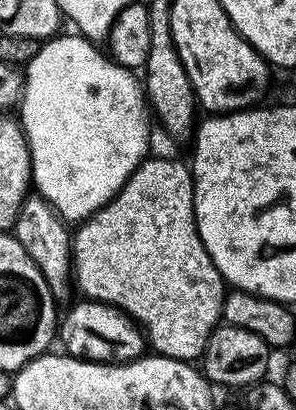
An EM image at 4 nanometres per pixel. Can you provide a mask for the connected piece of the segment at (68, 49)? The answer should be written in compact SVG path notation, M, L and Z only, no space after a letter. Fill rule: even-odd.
M56 35L50 39L44 40L43 45L35 53L35 58L28 63L25 68L25 84L23 86L23 95L21 104L18 106L17 113L21 118L23 133L27 136L27 146L31 152L31 180L34 188L37 190L38 196L41 196L52 206L56 213L64 222L82 223L91 217L103 205L108 205L113 198L121 191L121 187L129 180L132 171L141 164L148 156L147 153L147 129L143 125L139 125L139 120L143 117L143 105L145 109L145 93L135 82L136 74L130 69L123 68L122 65L116 63L110 56L98 53L96 46L88 41L82 35L74 35L75 37L63 37L64 35Z

